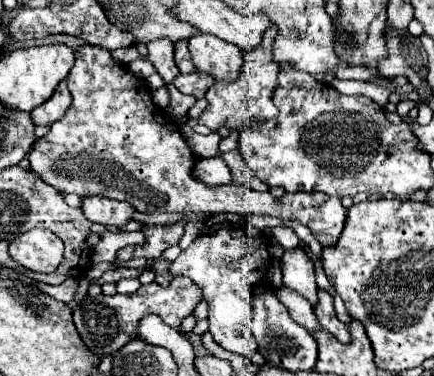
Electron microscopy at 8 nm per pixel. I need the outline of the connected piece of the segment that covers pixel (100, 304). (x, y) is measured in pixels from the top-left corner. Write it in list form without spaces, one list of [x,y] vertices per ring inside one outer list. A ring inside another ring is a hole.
[[[174,277],[170,287],[160,287],[158,283],[150,283],[150,285],[142,285],[136,293],[132,295],[114,295],[114,297],[106,297],[106,295],[98,295],[98,297],[84,297],[72,317],[74,317],[74,325],[82,337],[82,341],[86,343],[86,347],[96,353],[96,355],[112,355],[114,351],[118,351],[120,347],[124,347],[128,341],[138,337],[138,323],[142,317],[146,315],[158,315],[166,325],[174,327],[180,331],[180,323],[184,317],[188,317],[196,303],[202,299],[202,291],[198,289],[198,285],[194,285],[190,279],[182,279],[182,277]]]

